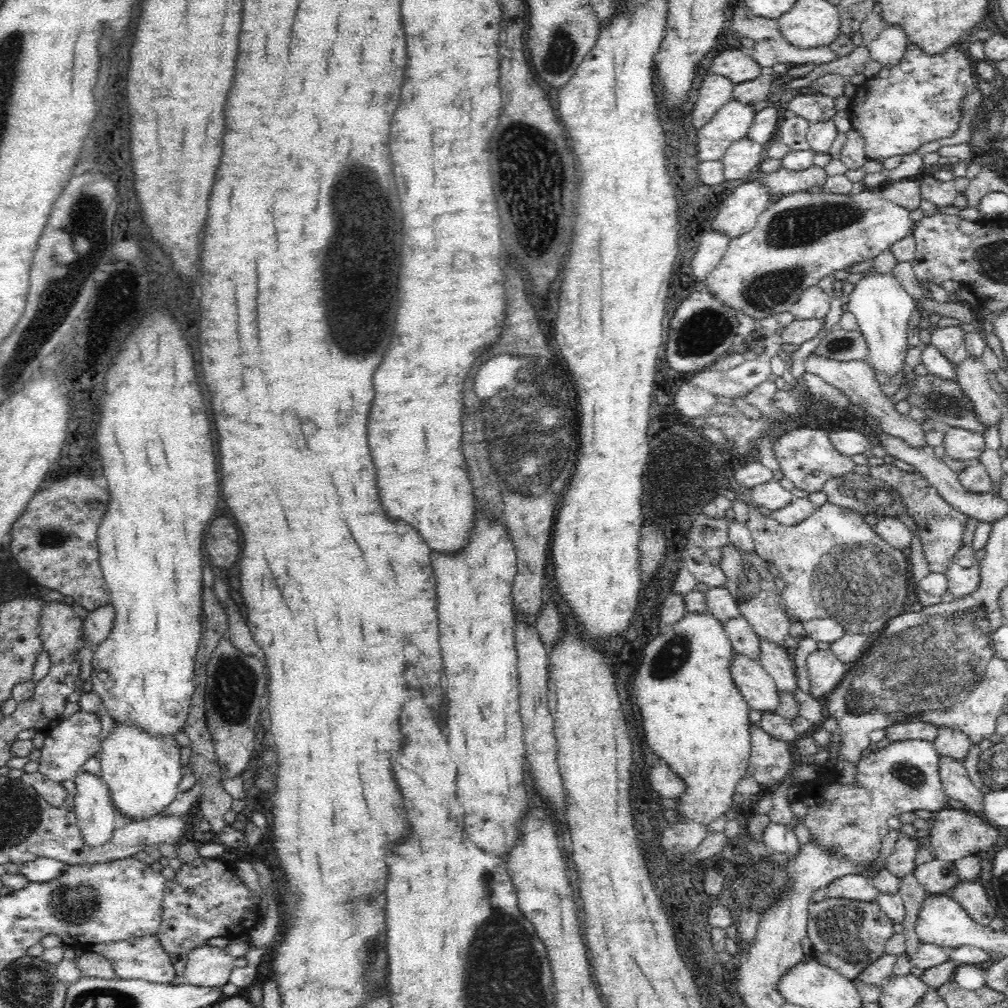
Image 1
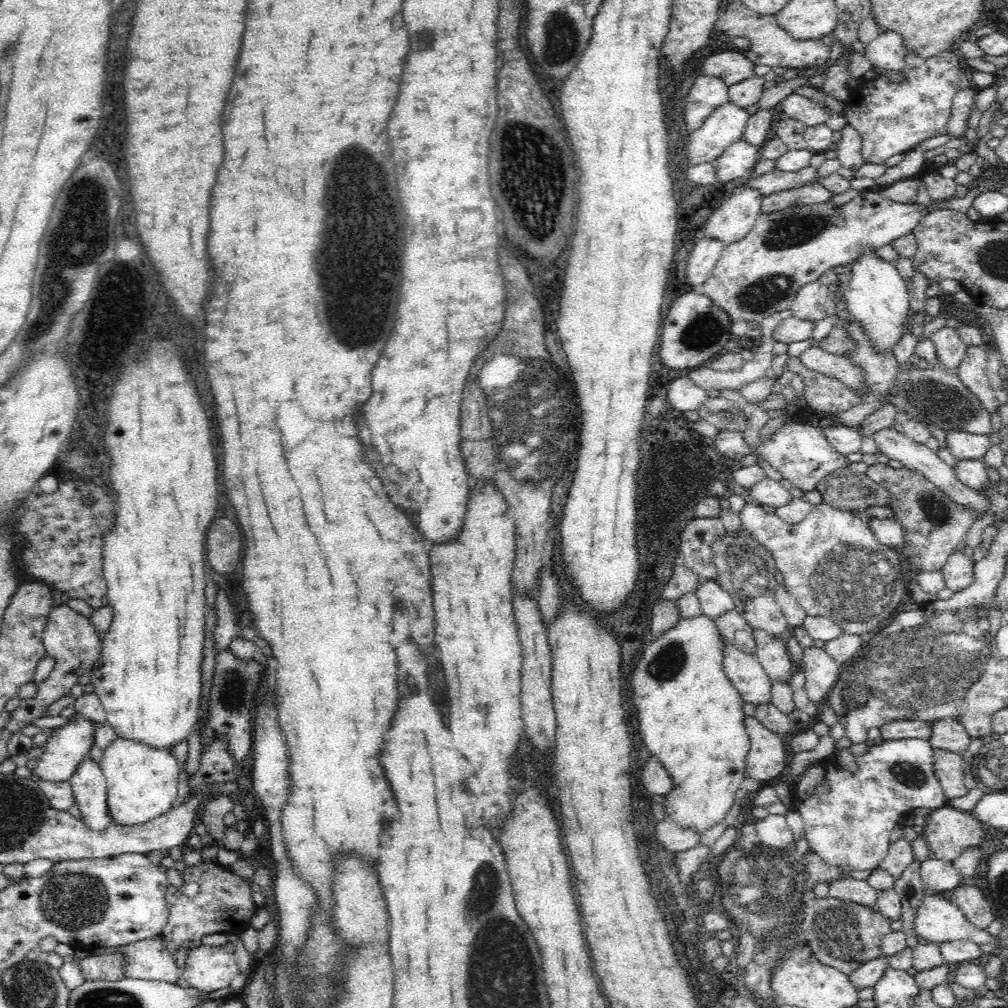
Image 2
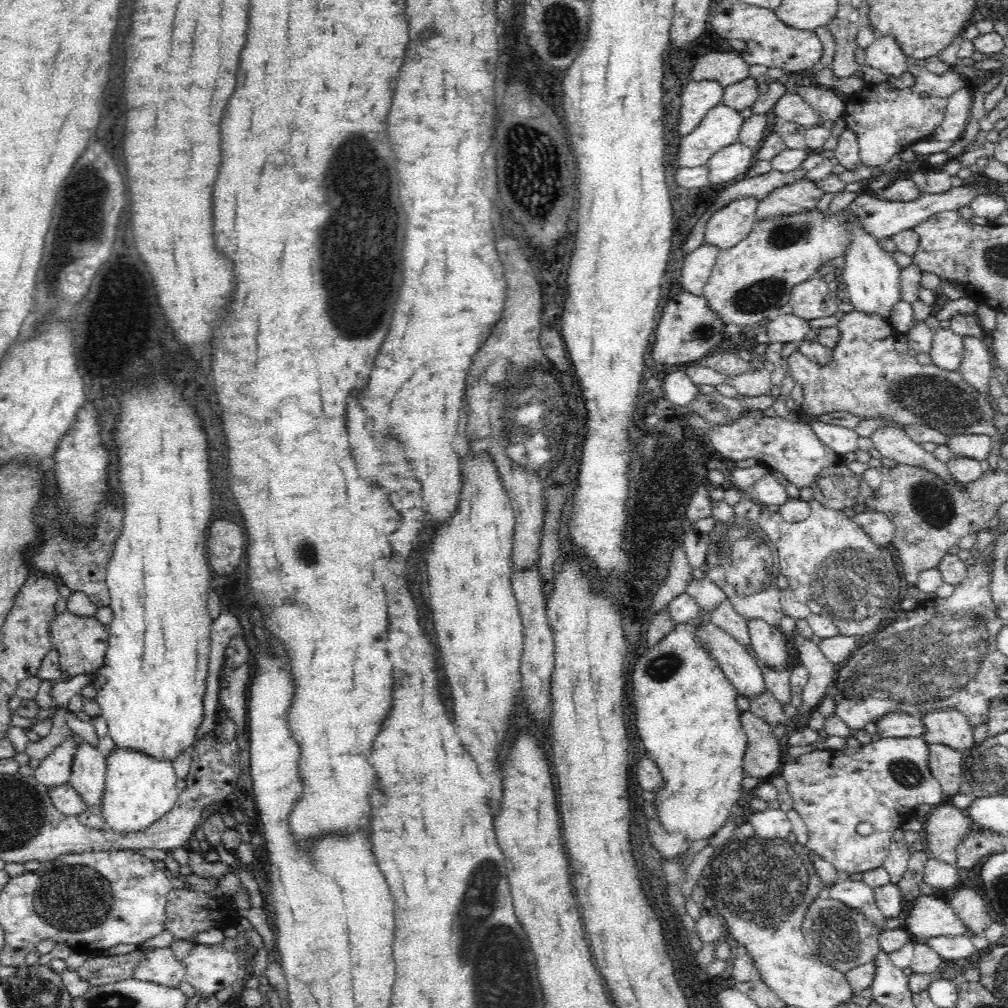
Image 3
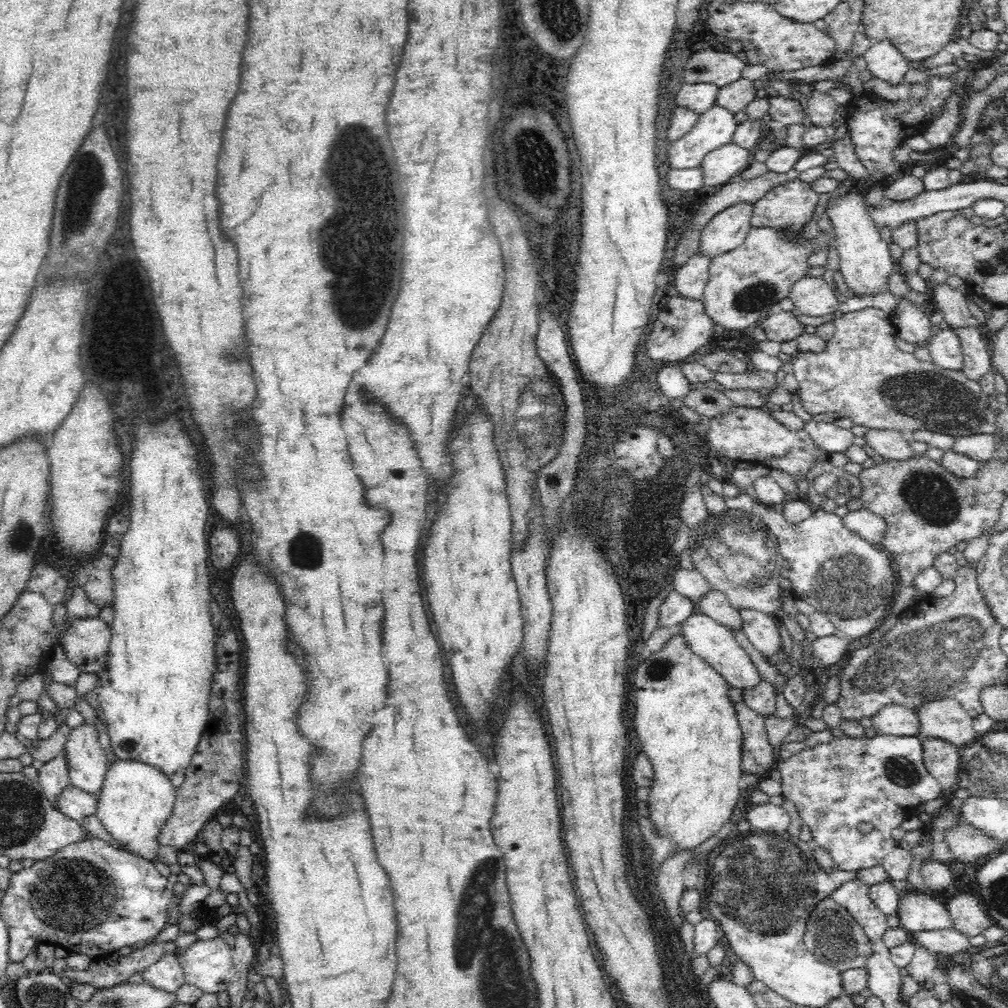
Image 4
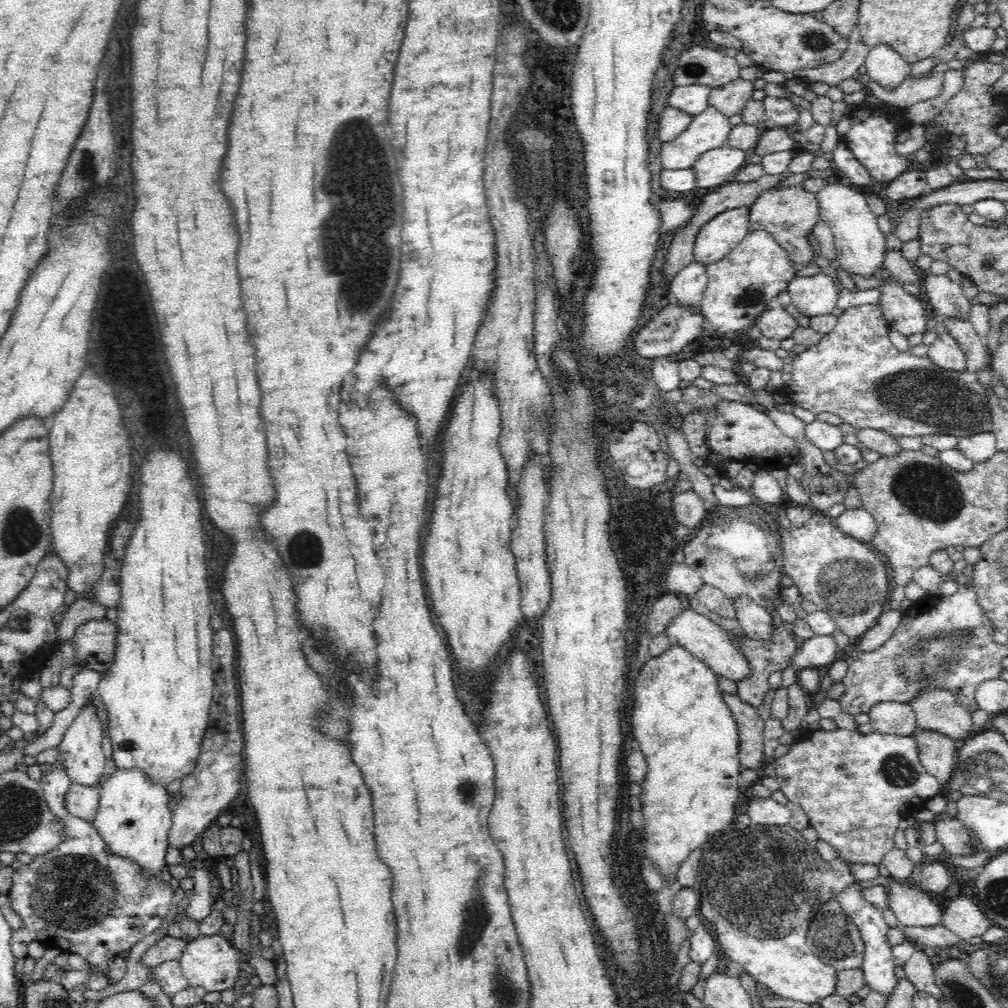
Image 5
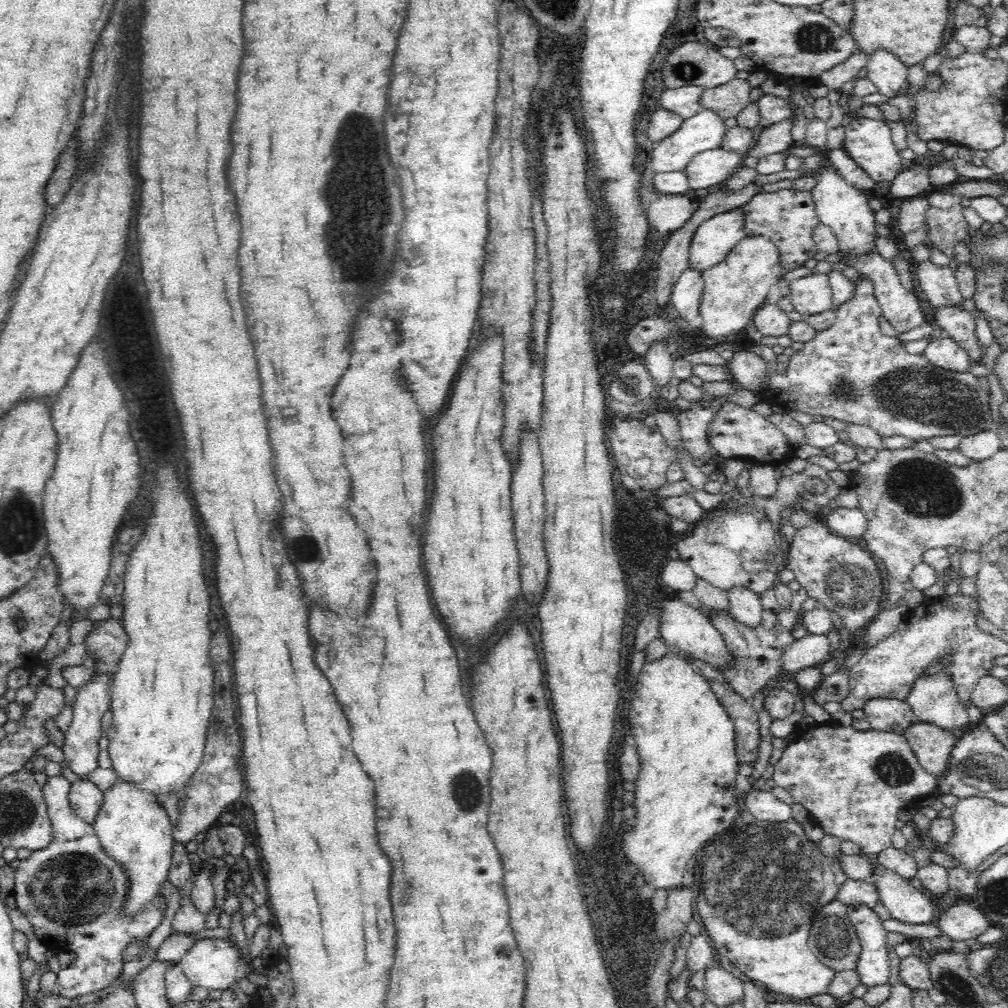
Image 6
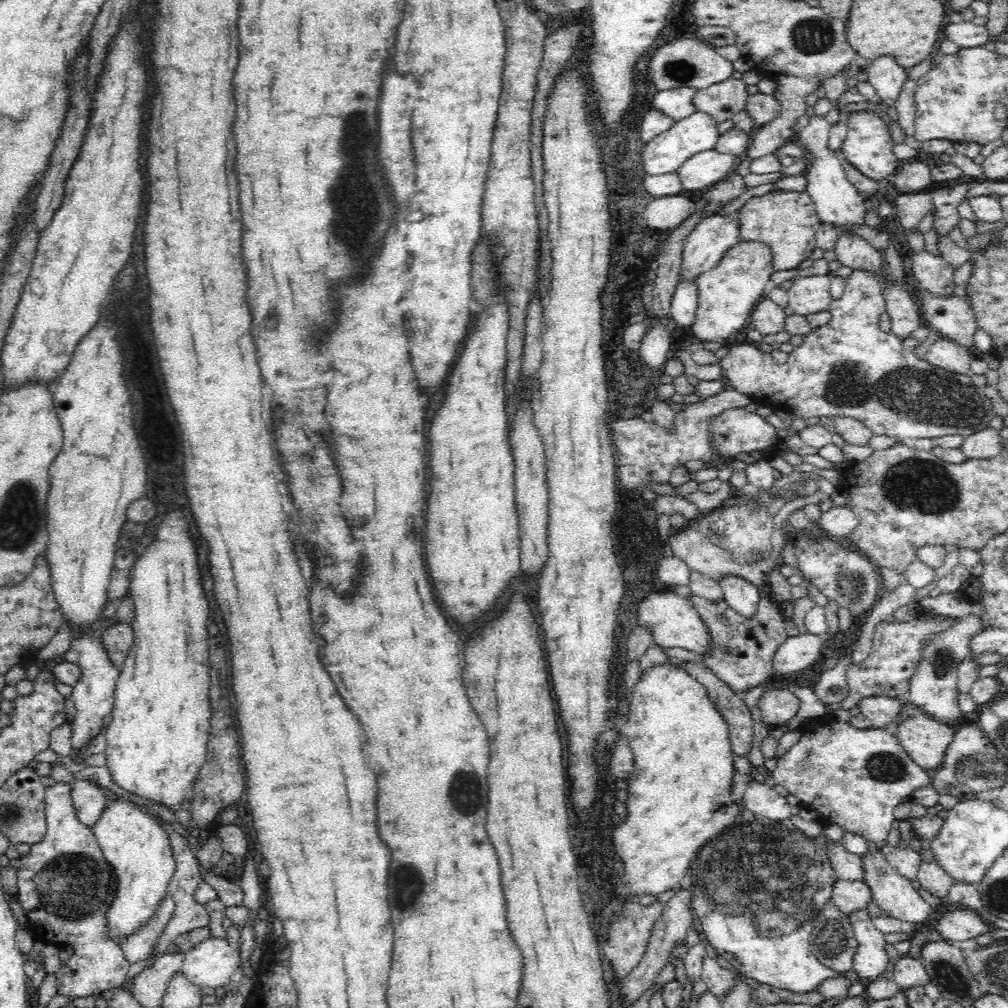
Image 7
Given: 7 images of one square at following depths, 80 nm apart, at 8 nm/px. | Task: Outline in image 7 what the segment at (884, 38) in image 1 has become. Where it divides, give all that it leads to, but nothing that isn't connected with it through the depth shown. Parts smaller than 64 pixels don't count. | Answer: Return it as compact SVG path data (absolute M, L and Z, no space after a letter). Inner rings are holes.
M880 55L870 61L868 81L876 89L878 102L895 108L903 85L908 80L908 70L900 67L891 55Z

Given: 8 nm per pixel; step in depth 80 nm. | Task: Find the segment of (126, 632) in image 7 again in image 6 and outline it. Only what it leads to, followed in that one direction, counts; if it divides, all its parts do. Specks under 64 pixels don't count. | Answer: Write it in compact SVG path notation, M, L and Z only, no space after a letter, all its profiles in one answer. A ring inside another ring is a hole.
M119 619L96 621L94 630L84 636L87 664L96 665L99 672L112 674L118 670L121 654L127 646L128 635Z

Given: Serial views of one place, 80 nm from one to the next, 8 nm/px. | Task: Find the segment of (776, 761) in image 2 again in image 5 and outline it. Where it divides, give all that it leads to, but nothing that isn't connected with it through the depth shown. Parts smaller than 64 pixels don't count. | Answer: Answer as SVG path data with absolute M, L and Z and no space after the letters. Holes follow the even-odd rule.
M722 693L739 727L739 759L742 769L758 768L764 760L764 720L758 715L756 707L744 702L737 694Z

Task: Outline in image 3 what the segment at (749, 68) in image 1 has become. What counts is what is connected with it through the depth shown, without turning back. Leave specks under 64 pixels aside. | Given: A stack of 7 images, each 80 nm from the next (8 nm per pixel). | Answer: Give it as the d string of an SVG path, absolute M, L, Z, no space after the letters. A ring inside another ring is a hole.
M708 52L694 62L690 80L715 81L720 87L726 87L748 78L748 68L750 66L738 52Z

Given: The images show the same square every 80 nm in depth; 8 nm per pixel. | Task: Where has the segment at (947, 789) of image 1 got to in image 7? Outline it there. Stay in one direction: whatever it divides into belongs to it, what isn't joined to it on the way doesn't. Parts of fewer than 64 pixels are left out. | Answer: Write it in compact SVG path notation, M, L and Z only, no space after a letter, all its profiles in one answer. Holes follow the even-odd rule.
M911 716L894 728L894 735L902 743L911 759L932 772L942 765L951 745L955 727L928 716Z

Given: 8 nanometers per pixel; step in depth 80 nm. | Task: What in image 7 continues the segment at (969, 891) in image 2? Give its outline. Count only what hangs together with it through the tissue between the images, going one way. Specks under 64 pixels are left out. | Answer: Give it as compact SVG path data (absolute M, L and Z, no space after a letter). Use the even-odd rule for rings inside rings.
M962 906L944 913L936 922L935 927L943 936L944 941L957 945L963 940L976 938L991 929L990 923L983 919L976 910Z

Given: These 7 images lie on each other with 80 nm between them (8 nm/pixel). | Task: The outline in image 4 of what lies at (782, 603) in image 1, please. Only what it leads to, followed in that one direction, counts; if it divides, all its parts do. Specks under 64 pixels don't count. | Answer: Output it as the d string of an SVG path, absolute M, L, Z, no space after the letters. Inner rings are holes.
M743 490L734 498L723 495L723 499L729 510L738 509L749 513L754 523L758 524L758 528L767 530L777 539L782 558L780 574L792 583L791 591L796 600L806 602L808 606L814 607L816 612L826 615L835 623L836 630L844 638L864 640L866 635L872 634L872 631L880 626L881 621L890 614L901 587L898 583L896 561L884 546L872 545L848 530L843 525L843 517L840 517L840 514L815 508L812 505L812 514L802 522L793 525L785 519L780 510L758 503Z

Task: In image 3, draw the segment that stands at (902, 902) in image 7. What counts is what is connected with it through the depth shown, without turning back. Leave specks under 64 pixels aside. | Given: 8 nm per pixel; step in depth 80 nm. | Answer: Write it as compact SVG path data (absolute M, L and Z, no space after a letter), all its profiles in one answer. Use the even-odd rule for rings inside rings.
M922 895L917 898L917 902L914 903L908 910L905 910L902 914L903 928L906 928L911 934L914 940L923 941L930 937L935 936L964 936L970 935L970 938L975 936L974 931L967 929L964 923L959 919L958 914L955 913L954 907L945 900L936 897L936 895Z

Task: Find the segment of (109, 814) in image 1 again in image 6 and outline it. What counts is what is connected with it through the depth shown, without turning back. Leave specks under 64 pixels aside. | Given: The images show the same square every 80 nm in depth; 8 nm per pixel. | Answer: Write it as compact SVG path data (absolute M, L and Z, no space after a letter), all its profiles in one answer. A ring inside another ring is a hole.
M87 664L87 666L96 671L96 676L88 684L77 688L76 700L73 703L73 719L68 730L65 730L66 738L62 746L68 768L80 779L87 779L90 772L98 767L99 740L103 732L100 720L104 713L108 712L110 702L108 696L110 674L99 672L96 665Z

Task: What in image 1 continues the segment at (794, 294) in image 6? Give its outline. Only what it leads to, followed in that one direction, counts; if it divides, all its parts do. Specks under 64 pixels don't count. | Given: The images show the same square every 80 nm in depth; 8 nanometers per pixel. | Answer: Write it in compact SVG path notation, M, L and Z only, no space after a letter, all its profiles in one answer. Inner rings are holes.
M816 285L804 290L800 298L792 305L789 313L797 321L824 318L830 310L830 299L820 286Z

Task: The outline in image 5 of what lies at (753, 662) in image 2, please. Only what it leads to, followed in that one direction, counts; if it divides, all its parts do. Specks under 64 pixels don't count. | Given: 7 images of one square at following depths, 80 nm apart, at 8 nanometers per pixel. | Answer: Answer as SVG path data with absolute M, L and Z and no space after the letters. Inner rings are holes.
M692 609L684 610L680 616L674 618L674 622L665 628L665 633L672 642L678 643L684 647L684 650L707 663L712 671L716 672L716 675L726 677L736 683L752 678L752 668L746 655L734 645L726 630L710 621L706 616L702 616Z

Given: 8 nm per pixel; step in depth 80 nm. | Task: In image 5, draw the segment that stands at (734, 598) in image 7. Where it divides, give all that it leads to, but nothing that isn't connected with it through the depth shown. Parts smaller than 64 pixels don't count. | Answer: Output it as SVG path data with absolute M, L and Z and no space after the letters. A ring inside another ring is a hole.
M736 598L733 602L736 610L736 619L744 634L752 637L752 640L768 644L772 640L772 618L765 608L756 605L745 598Z

